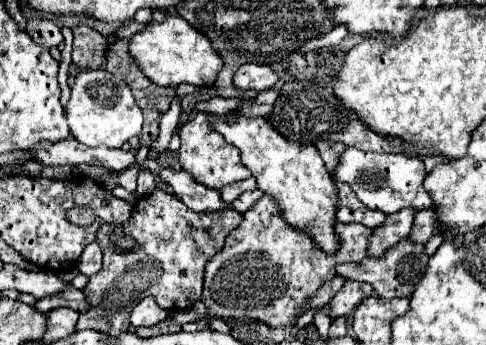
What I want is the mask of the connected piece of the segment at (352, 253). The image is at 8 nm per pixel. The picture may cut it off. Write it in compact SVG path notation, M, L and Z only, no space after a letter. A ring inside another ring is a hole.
M262 196L244 212L240 226L226 236L224 248L206 264L202 302L212 316L250 318L272 328L292 328L306 300L324 282L332 280L332 268L336 264L366 258L370 232L372 230L362 224L338 222L336 234L340 238L340 250L328 256L316 248L310 236L294 232L292 226L284 224L276 202L270 196Z

